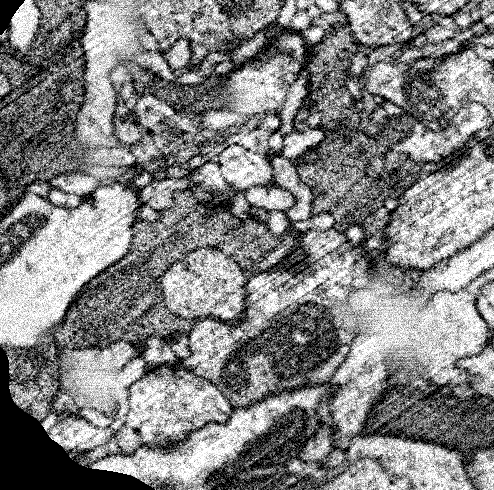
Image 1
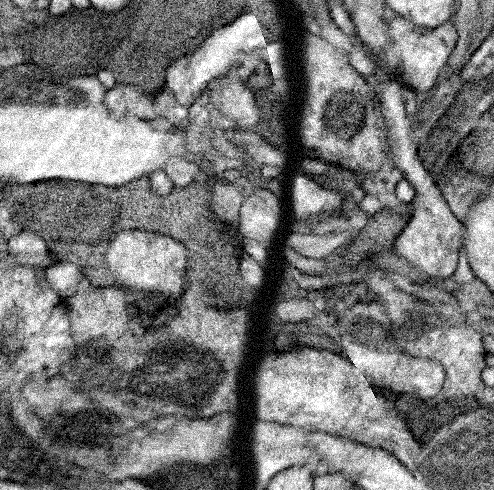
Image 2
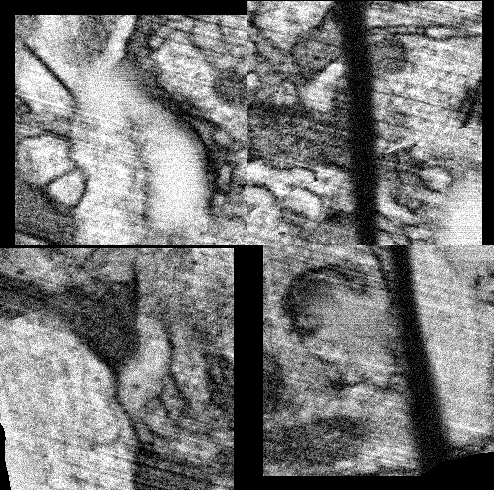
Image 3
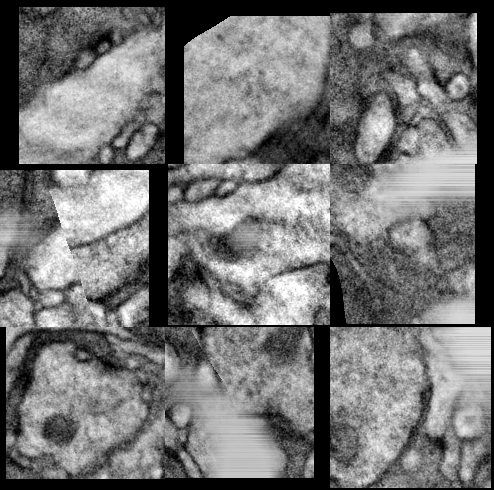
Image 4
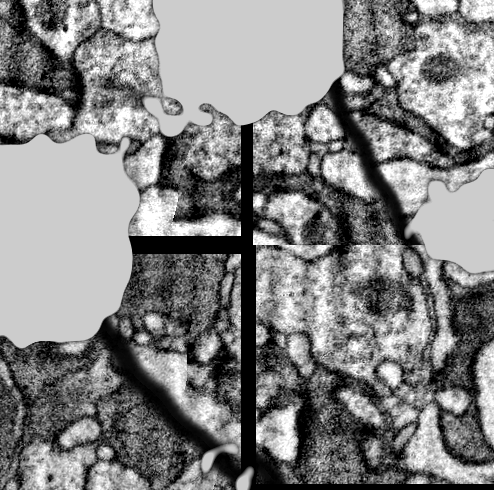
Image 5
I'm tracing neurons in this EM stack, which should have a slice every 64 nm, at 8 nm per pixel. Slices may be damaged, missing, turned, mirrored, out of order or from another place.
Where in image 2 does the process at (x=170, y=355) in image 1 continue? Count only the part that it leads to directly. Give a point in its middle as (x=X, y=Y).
(x=62, y=277)

